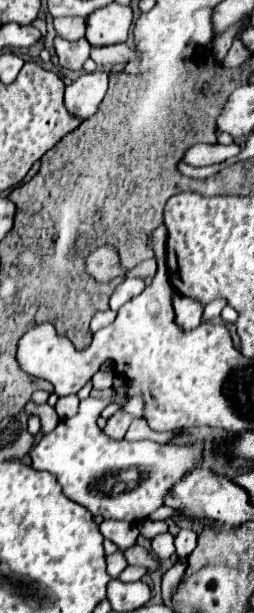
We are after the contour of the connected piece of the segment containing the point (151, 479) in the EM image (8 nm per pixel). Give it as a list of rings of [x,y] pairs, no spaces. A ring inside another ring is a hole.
[[[126,386],[115,388],[115,391],[116,395],[108,399],[88,397],[80,401],[78,413],[74,417],[62,419],[54,431],[40,437],[40,441],[30,451],[30,459],[32,459],[34,469],[52,473],[62,485],[62,493],[74,503],[80,503],[86,509],[90,509],[92,515],[102,515],[104,519],[122,519],[128,523],[140,523],[162,505],[164,495],[170,493],[172,485],[184,473],[188,473],[192,467],[200,463],[202,449],[174,445],[174,443],[158,445],[148,439],[114,441],[106,437],[97,425],[101,412],[111,403],[121,406],[122,400],[129,397]],[[126,469],[140,471],[142,479],[134,489],[124,491],[120,495],[106,495],[100,491],[100,487],[96,487],[96,483],[102,479],[104,473],[110,473],[110,471],[116,473],[116,471],[126,471]]]

